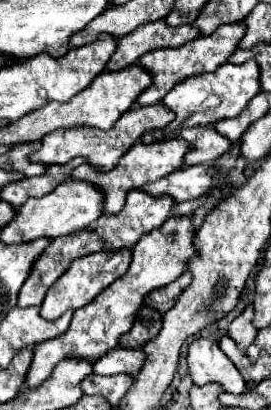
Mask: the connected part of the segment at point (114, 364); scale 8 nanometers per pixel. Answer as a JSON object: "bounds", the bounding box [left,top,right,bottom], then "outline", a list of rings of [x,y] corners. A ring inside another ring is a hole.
{"bounds":[94,347,144,377],"outline":[[[114,347],[104,357],[100,357],[100,361],[94,363],[94,373],[100,373],[100,375],[126,373],[126,375],[134,377],[142,365],[144,365],[144,351],[142,349]]]}

